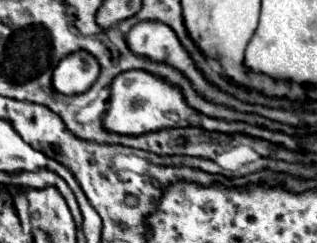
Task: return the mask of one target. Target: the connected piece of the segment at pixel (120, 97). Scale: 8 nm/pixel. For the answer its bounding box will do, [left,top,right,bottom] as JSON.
[104,71,300,149]

